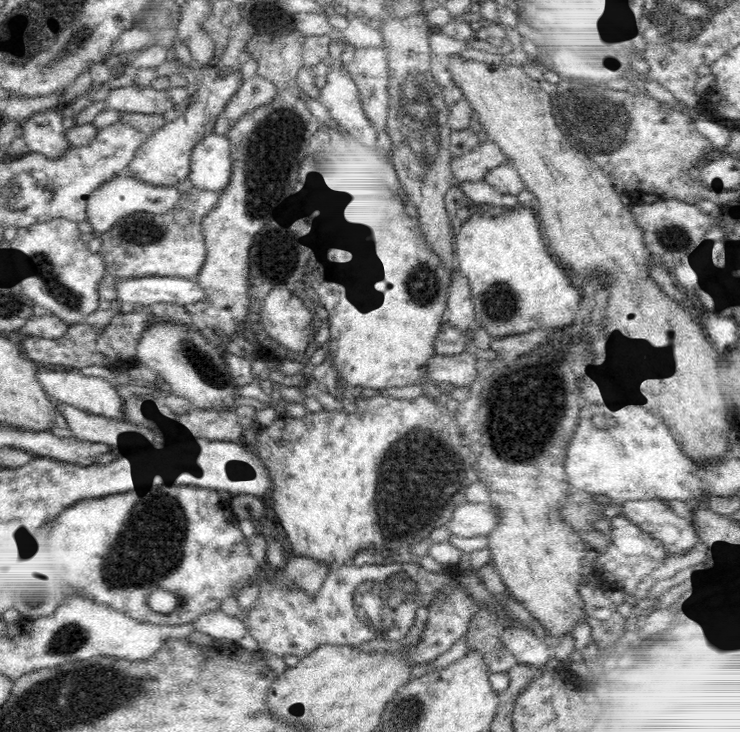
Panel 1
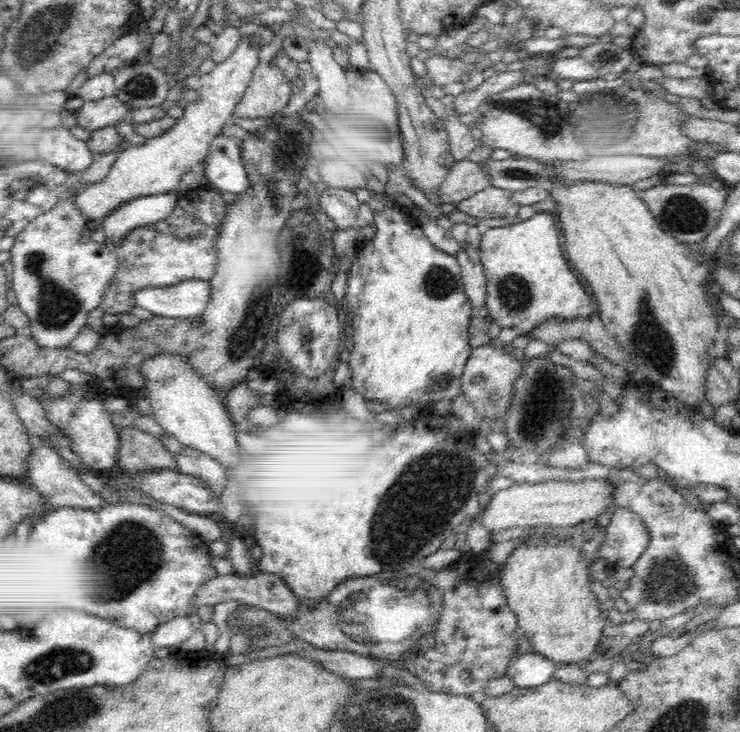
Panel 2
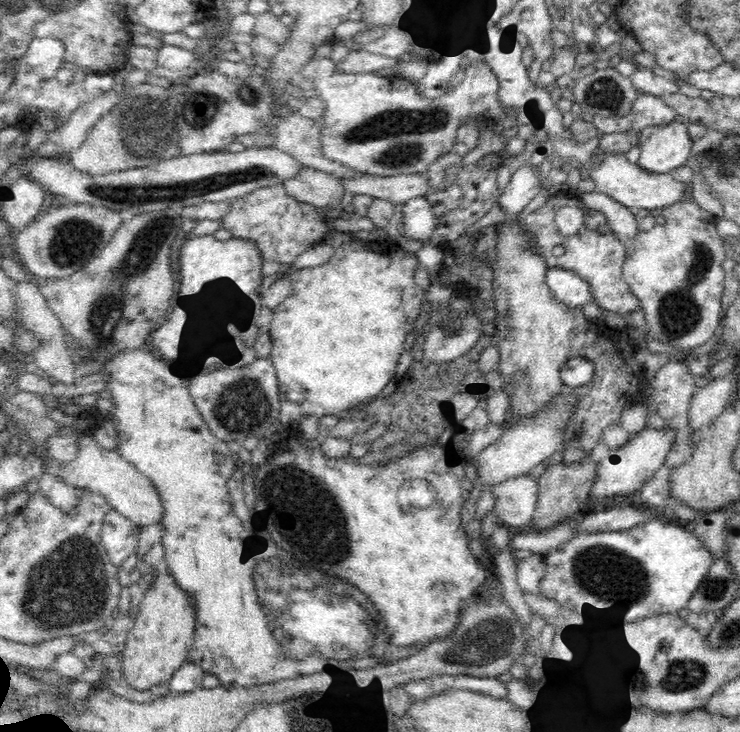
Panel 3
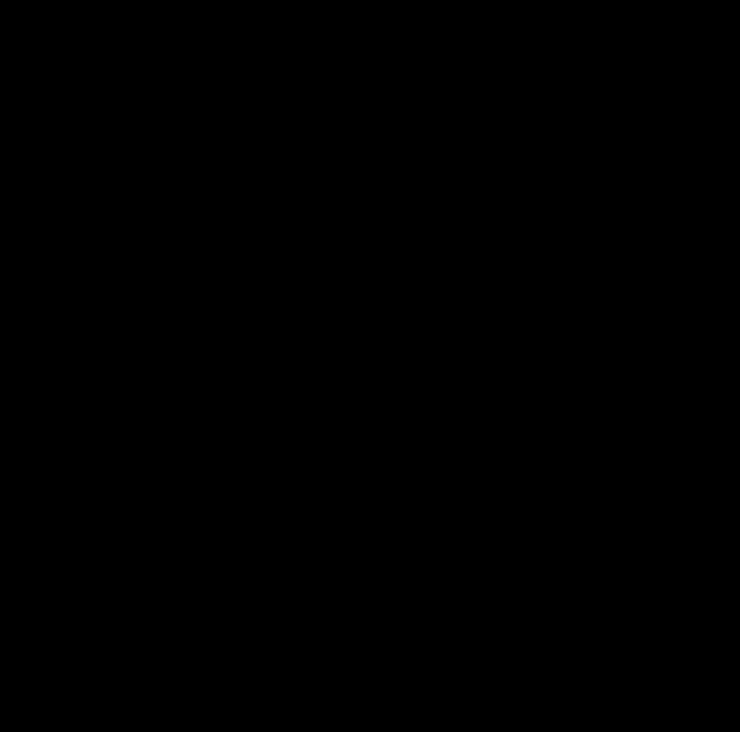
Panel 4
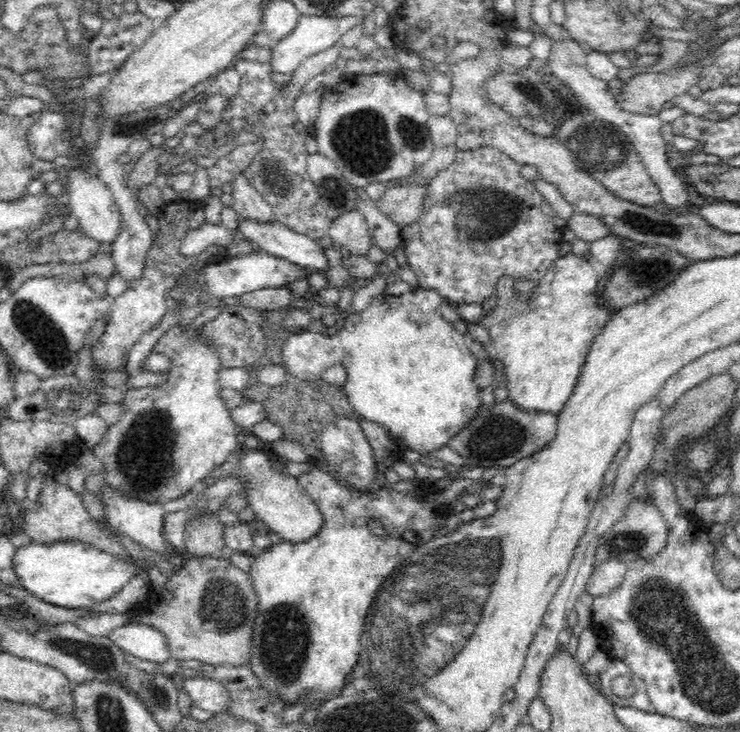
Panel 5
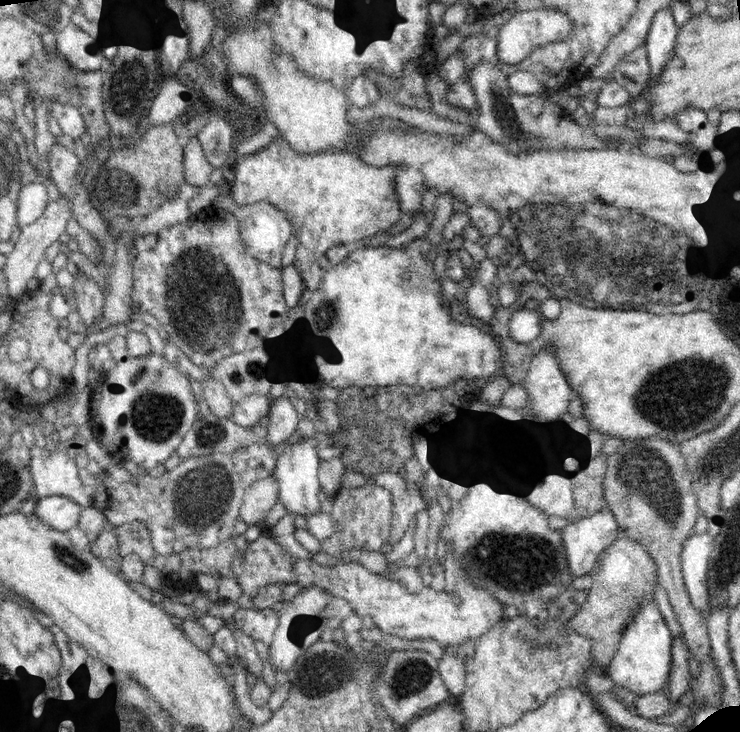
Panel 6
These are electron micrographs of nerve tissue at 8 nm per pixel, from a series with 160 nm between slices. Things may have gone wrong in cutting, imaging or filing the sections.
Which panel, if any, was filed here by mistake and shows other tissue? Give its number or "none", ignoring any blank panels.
none

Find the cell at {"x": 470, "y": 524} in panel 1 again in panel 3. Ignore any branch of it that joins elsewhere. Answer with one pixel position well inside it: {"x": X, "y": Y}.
{"x": 129, "y": 493}

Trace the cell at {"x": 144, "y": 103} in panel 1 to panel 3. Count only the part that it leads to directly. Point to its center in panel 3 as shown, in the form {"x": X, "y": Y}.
{"x": 648, "y": 109}

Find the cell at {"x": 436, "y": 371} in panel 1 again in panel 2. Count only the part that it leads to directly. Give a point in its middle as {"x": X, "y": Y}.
{"x": 488, "y": 377}

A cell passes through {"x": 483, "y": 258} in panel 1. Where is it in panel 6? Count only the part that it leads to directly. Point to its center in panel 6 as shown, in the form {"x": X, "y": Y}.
{"x": 329, "y": 198}

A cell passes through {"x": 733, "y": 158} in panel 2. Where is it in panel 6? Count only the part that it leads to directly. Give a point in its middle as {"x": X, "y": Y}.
{"x": 171, "y": 47}

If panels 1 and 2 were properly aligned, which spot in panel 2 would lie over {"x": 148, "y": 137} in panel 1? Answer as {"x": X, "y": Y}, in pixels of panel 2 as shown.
{"x": 152, "y": 134}

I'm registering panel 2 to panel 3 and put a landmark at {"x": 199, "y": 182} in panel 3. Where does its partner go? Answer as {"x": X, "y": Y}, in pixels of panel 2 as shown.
{"x": 549, "y": 176}

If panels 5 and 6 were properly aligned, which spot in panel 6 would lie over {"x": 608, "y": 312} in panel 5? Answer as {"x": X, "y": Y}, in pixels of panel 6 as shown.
{"x": 275, "y": 145}

